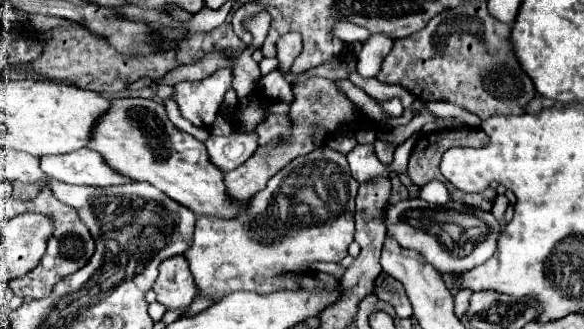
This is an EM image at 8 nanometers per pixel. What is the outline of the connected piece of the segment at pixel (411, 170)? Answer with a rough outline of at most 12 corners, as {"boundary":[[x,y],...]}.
{"boundary":[[480,127],[420,133],[408,177],[424,187],[438,179],[444,151],[456,145],[484,147]]}

